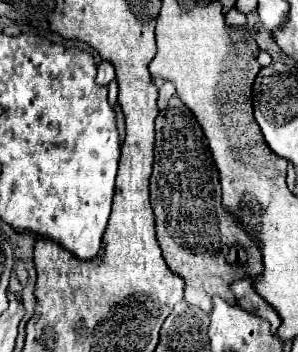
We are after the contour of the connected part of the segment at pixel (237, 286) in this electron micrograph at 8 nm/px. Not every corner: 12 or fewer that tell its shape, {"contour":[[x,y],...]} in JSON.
{"contour":[[251,280],[233,282],[241,308],[265,316],[275,334],[279,314],[255,292]]}

